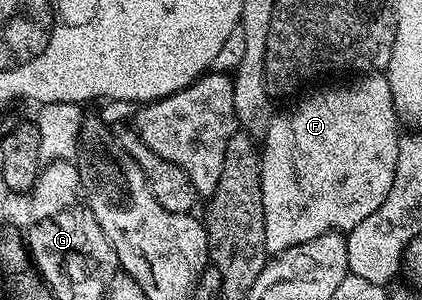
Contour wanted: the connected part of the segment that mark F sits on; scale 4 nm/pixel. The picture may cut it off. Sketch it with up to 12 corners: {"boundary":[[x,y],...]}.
{"boundary":[[388,76],[269,118],[266,254],[355,228],[391,191]]}

